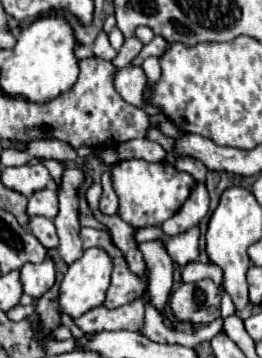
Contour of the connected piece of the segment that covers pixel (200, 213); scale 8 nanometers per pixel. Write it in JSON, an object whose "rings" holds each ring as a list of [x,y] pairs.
{"rings":[[[198,183],[192,189],[188,201],[180,207],[180,211],[162,223],[162,231],[168,237],[186,233],[192,227],[196,227],[206,217],[206,213],[208,213],[208,191],[204,183]]]}

